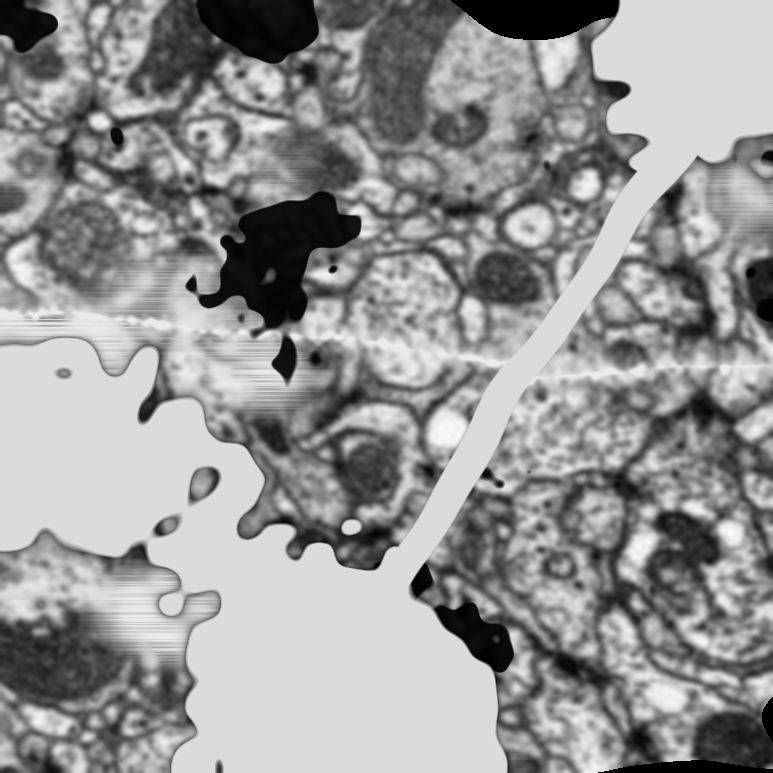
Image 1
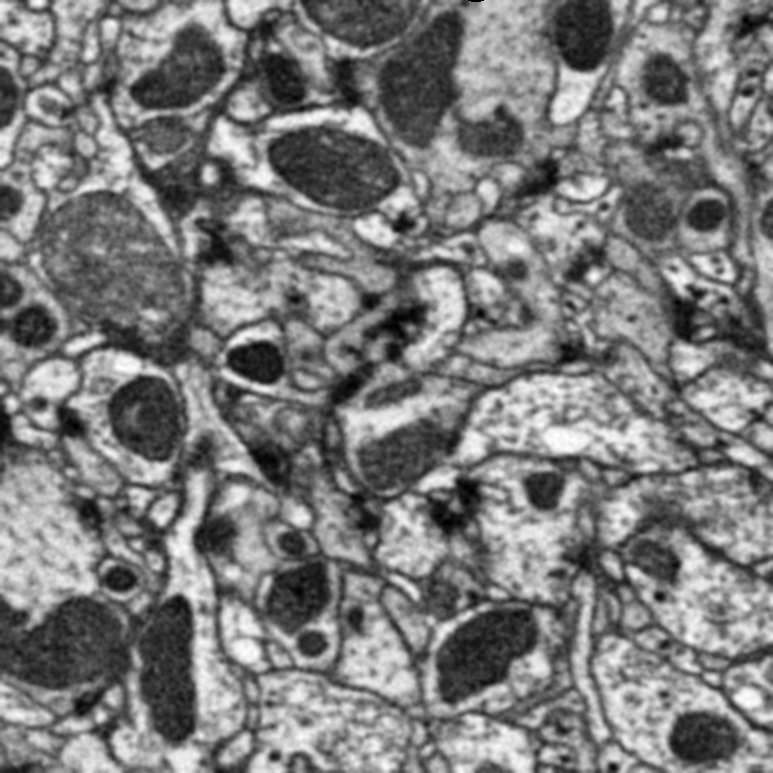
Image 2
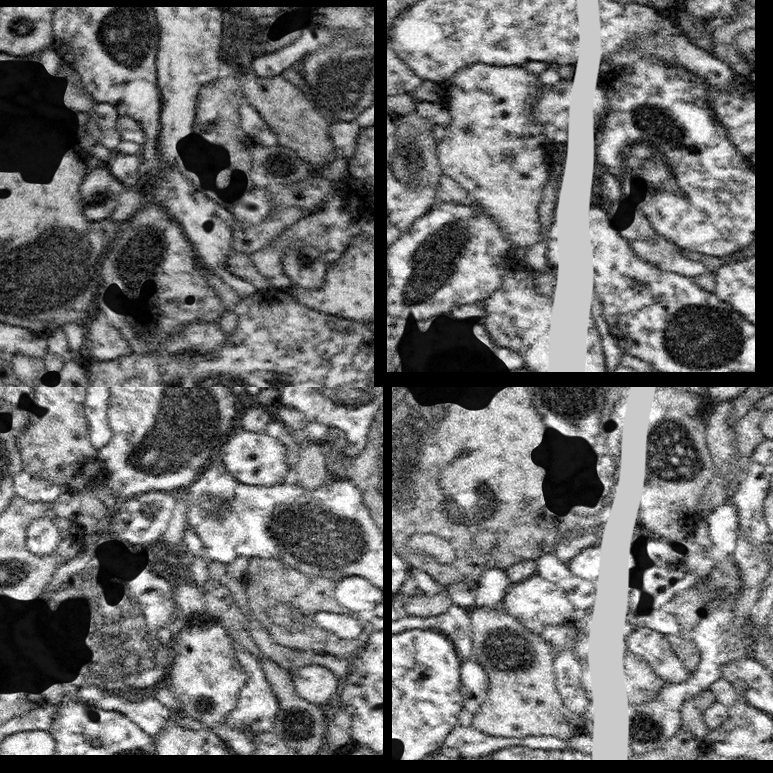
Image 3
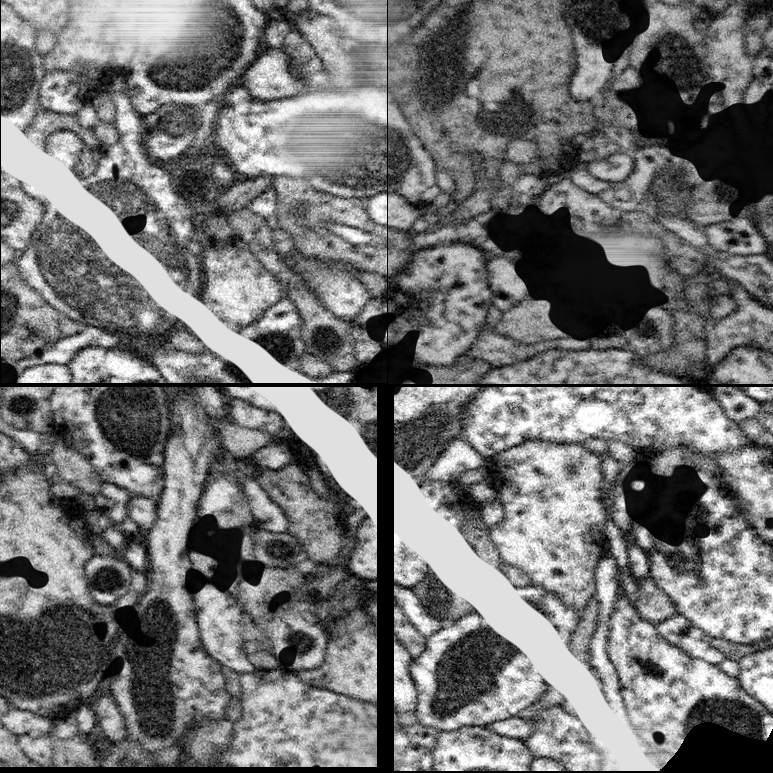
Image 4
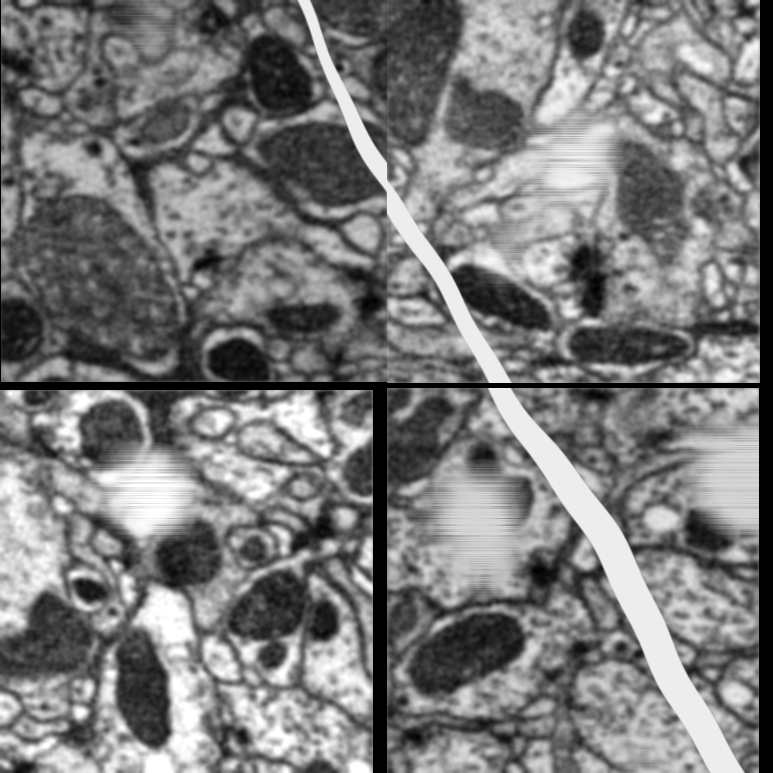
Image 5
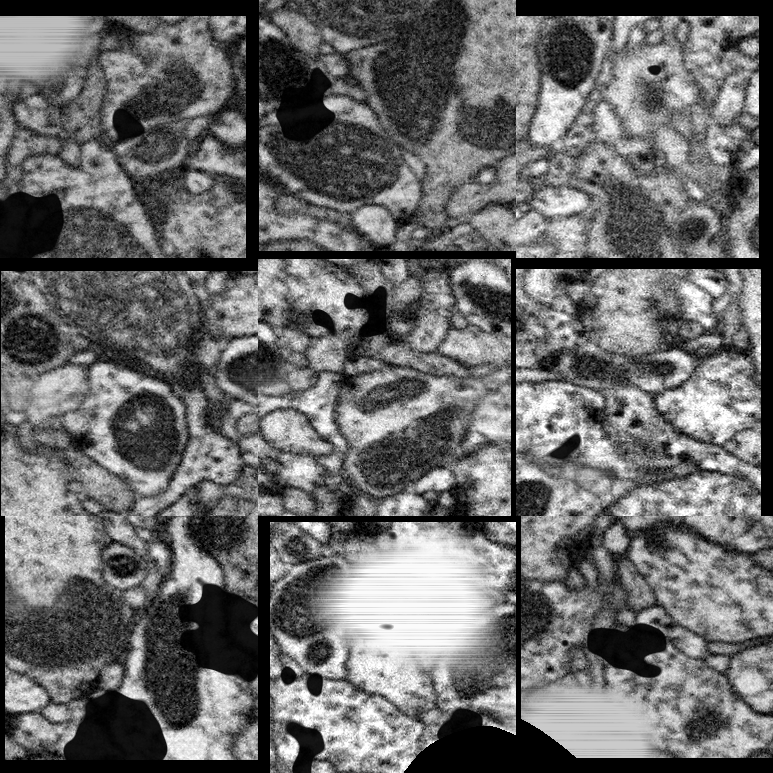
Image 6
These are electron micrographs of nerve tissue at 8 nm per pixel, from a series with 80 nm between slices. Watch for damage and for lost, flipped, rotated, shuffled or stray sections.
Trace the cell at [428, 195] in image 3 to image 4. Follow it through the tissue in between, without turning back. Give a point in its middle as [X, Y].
[425, 620]

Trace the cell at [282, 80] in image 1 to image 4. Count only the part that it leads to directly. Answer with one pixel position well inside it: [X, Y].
[270, 76]

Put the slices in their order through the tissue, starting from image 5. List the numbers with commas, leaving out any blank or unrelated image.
5, 6, 2, 4, 3, 1

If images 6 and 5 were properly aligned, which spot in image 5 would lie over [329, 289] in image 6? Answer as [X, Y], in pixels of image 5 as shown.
[321, 291]

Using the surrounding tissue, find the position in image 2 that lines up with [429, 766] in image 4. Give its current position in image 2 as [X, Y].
[432, 757]

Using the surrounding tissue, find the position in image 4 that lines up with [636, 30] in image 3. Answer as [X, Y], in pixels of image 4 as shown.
[674, 405]

